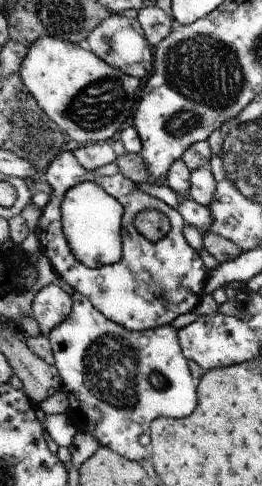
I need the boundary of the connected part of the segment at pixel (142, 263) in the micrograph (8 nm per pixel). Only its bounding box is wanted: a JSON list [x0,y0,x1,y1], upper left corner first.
[34,151,210,332]

